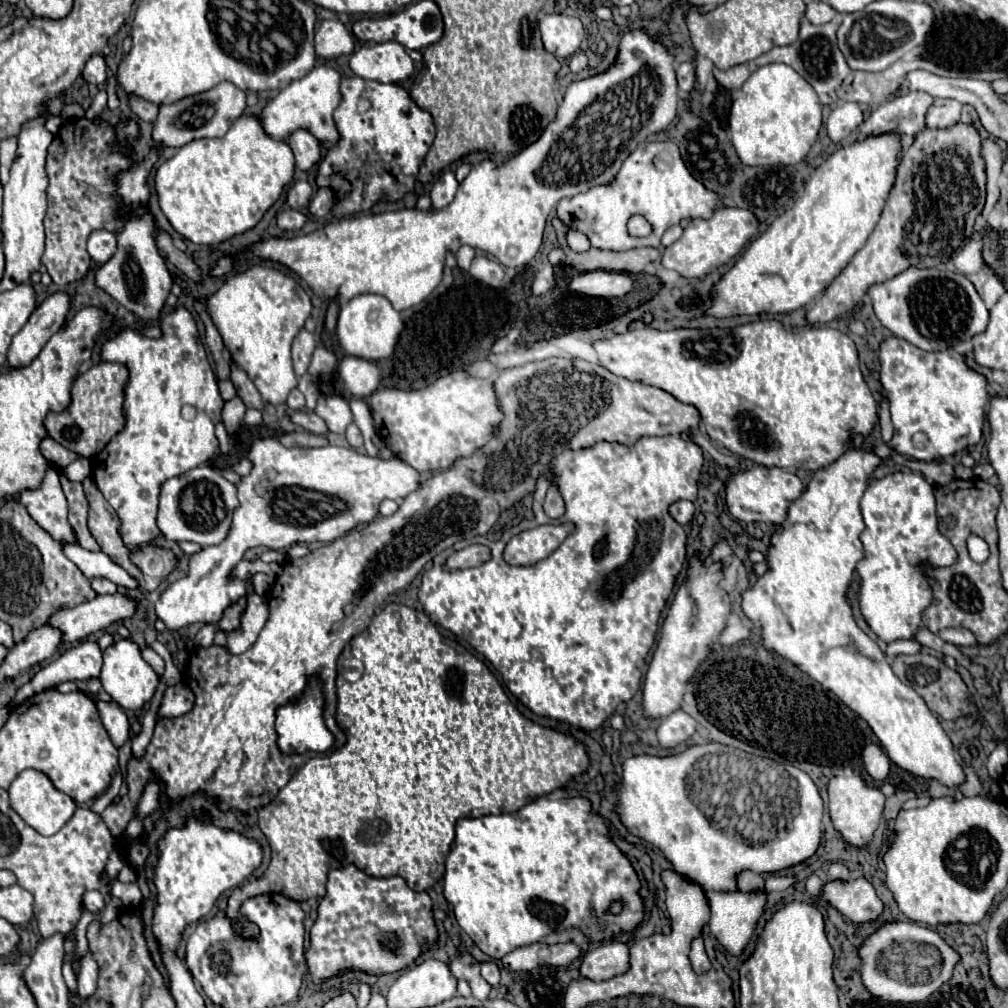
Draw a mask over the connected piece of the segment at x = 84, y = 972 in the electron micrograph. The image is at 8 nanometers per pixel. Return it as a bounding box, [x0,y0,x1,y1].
[78,951,98,999]

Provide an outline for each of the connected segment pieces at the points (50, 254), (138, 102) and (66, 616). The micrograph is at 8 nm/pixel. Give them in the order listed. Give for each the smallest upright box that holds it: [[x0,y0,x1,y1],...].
[[42,119,130,285],[128,95,158,121],[46,595,136,643]]

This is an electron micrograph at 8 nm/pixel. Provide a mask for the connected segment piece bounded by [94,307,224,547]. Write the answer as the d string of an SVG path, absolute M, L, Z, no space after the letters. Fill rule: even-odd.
M176 307L172 313L162 317L160 329L162 329L160 339L148 339L136 333L134 329L124 327L112 339L108 339L100 349L100 357L104 361L122 363L130 371L130 381L126 385L126 401L124 401L126 427L106 445L104 469L102 467L94 469L94 481L98 489L122 519L120 533L128 547L150 543L154 541L154 537L160 535L160 529L156 527L156 511L158 511L158 495L162 483L168 481L170 477L182 475L206 463L218 449L214 425L222 419L224 399L220 397L216 375L210 367L206 347L200 341L196 321L186 307ZM182 405L194 405L196 417L190 421L182 419L180 415Z

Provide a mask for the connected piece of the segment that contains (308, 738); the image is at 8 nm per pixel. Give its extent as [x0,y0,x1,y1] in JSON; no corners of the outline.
[276,679,334,753]

